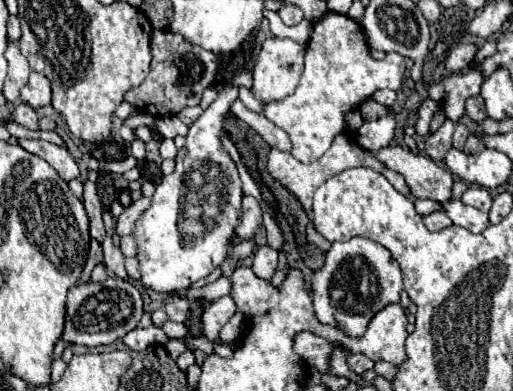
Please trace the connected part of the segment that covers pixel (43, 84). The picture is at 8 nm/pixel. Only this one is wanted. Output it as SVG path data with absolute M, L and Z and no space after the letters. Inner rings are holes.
M30 73L26 87L20 91L20 99L32 109L40 109L50 103L50 81L42 73Z

